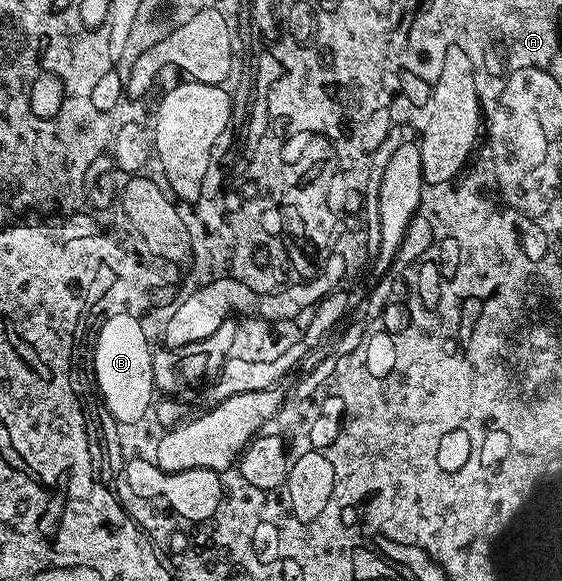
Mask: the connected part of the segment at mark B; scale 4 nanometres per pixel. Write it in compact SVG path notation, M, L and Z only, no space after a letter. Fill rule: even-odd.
M116 319L106 325L102 341L98 341L98 381L102 381L104 393L102 402L109 405L112 411L118 411L121 417L132 419L138 417L140 412L150 413L148 403L148 351L150 348L145 343L140 343L140 325L128 319Z

